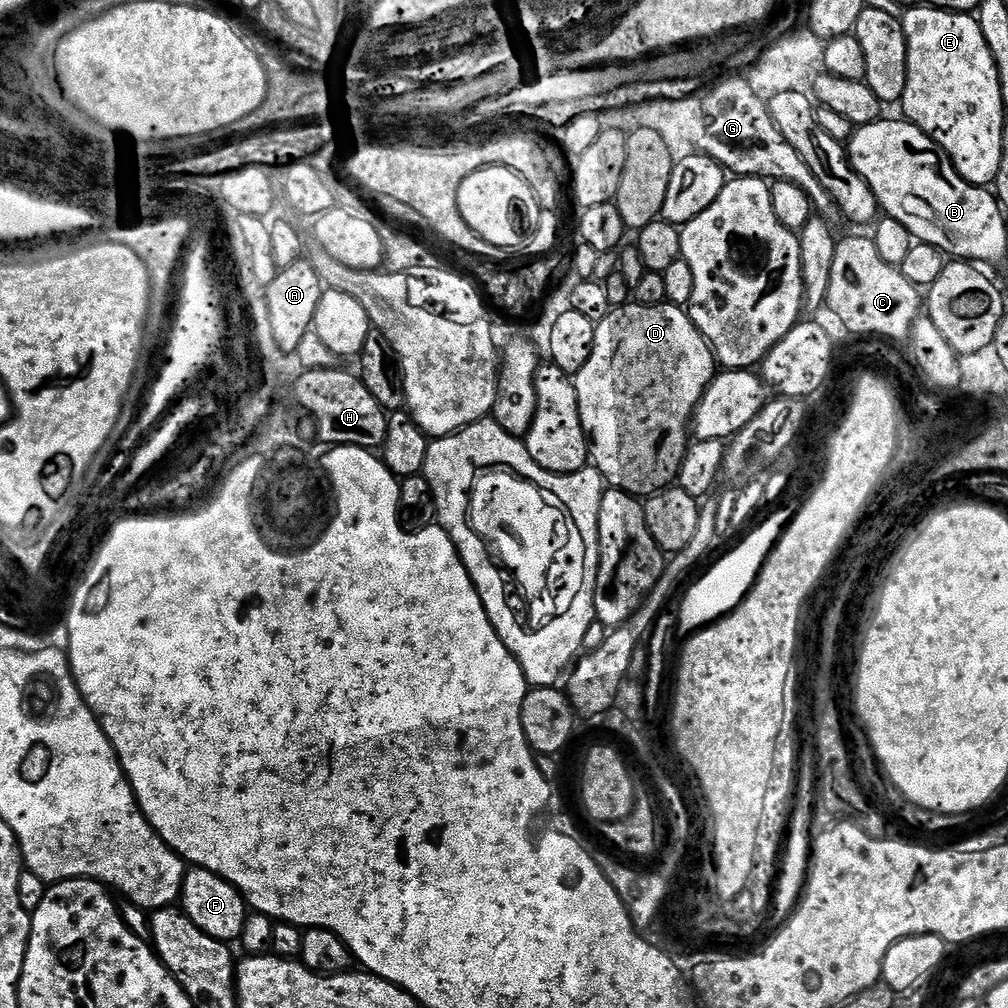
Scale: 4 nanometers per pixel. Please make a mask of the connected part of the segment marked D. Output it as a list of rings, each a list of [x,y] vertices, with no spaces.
[[[629,302],[613,307],[612,313],[596,325],[594,350],[590,350],[586,366],[574,373],[578,410],[588,436],[588,454],[604,476],[605,485],[621,488],[637,498],[647,498],[669,487],[677,479],[690,445],[696,403],[717,374],[712,348],[683,307],[667,302],[658,306]]]

